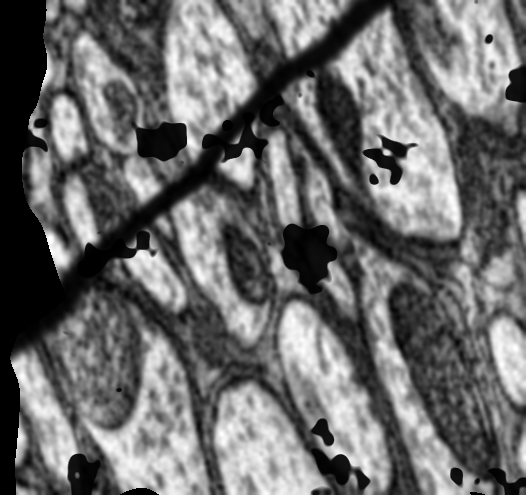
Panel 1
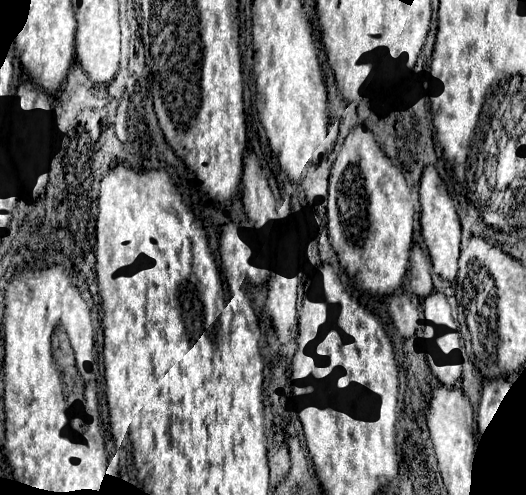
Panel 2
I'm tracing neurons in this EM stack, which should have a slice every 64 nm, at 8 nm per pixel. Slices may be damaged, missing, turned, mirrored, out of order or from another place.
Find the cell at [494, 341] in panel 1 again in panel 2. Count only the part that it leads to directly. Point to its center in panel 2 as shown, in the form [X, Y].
[97, 35]

